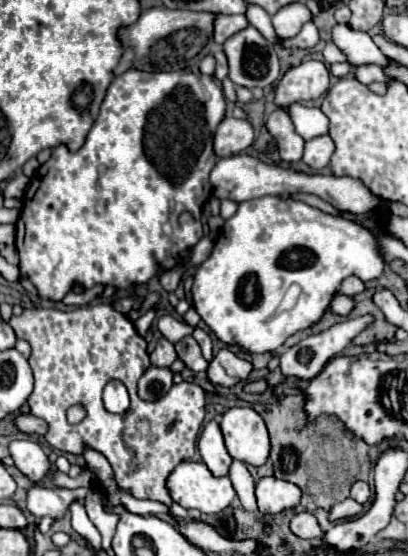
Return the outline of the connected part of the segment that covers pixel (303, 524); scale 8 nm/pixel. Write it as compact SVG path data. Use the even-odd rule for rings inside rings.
M296 513L290 521L290 529L300 539L318 539L318 537L322 537L322 529L320 529L316 517L310 515L310 513Z

